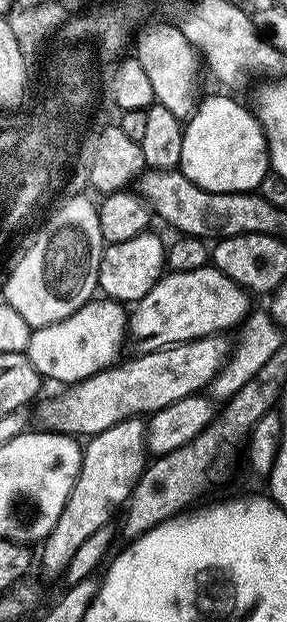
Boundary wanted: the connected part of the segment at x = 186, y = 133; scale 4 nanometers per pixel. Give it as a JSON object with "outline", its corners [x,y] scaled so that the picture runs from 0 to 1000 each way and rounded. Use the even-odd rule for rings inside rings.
{"outline":[[[721,154],[690,162],[686,172],[648,195],[631,228],[631,260],[620,275],[659,293],[700,299],[732,309],[882,309],[902,294],[937,283],[937,252],[930,222],[916,206],[871,172],[840,174],[805,154]]]}

